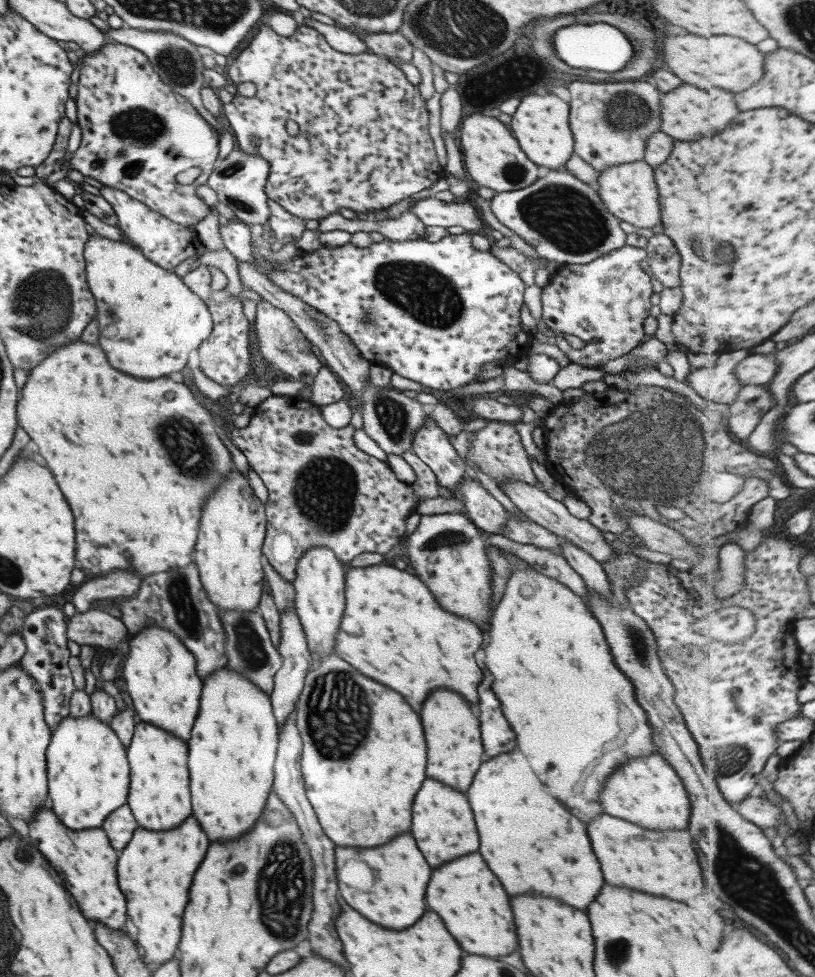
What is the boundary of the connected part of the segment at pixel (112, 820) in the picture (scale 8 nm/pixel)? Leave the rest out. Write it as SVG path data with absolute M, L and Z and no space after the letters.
M123 804L110 812L100 826L110 842L110 845L119 852L131 838L133 830L137 828L137 822L130 808Z

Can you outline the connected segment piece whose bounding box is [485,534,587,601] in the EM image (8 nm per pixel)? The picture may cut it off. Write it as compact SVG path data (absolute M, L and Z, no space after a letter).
M487 534L485 535L487 545L493 548L501 548L506 552L519 557L525 561L533 570L551 578L556 582L567 586L575 596L579 596L581 600L585 601L587 596L586 586L581 581L581 576L575 572L567 564L565 558L559 554L553 554L551 550L543 550L533 545L524 545L509 541L501 534Z

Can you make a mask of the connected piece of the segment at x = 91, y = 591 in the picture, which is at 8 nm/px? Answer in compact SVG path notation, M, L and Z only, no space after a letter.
M111 572L103 578L95 578L87 584L83 584L81 588L77 588L77 592L72 595L71 604L77 613L83 612L89 608L93 600L99 598L115 598L115 596L133 596L139 588L139 576L129 574L129 572Z

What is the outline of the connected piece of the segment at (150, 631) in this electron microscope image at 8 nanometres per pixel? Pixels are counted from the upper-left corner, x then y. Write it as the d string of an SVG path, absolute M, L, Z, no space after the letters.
M143 620L141 630L129 635L129 652L125 654L121 674L140 720L177 736L179 740L189 740L197 716L202 681L195 672L195 658L173 632Z

